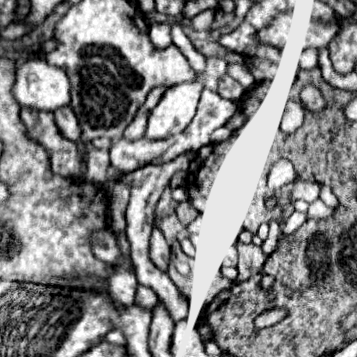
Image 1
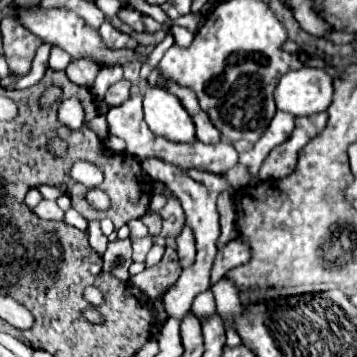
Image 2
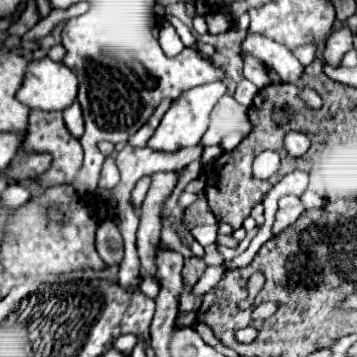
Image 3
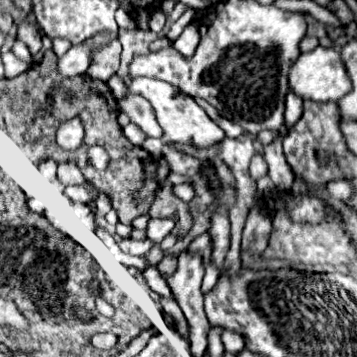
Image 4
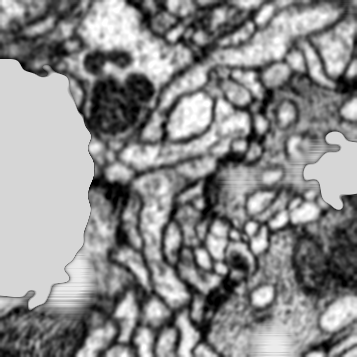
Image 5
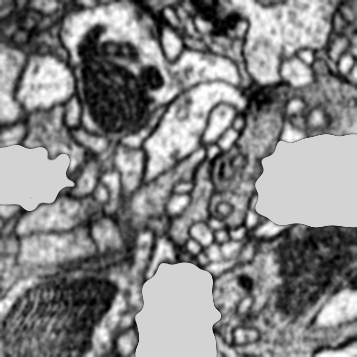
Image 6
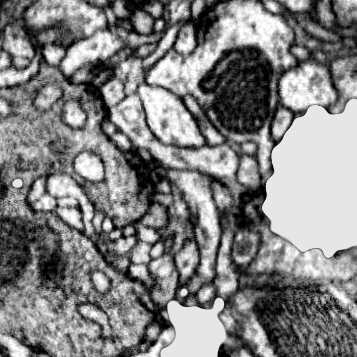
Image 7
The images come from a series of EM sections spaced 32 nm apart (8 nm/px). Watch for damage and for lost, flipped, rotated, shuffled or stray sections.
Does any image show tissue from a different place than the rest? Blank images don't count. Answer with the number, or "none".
none

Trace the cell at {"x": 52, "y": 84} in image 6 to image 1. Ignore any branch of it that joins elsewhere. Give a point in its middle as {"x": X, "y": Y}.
{"x": 39, "y": 87}

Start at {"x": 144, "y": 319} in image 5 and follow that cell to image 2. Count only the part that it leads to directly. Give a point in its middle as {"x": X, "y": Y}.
{"x": 203, "y": 307}

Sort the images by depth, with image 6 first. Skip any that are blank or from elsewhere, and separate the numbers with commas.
6, 4, 3, 7, 1, 2, 5

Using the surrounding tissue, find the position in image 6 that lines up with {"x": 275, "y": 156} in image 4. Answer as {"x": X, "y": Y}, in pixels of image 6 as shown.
{"x": 91, "y": 165}

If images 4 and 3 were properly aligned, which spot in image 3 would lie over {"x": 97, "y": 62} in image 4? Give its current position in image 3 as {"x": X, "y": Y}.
{"x": 268, "y": 69}

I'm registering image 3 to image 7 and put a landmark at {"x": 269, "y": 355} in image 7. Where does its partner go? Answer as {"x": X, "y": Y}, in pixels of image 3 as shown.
{"x": 87, "y": 355}

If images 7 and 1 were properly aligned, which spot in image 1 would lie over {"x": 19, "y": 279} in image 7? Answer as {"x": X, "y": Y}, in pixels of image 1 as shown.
{"x": 347, "y": 283}

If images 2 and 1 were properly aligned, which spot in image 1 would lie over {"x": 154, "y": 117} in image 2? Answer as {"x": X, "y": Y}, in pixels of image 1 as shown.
{"x": 186, "y": 111}

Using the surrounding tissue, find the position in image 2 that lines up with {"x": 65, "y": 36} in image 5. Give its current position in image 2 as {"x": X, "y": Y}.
{"x": 291, "y": 36}

